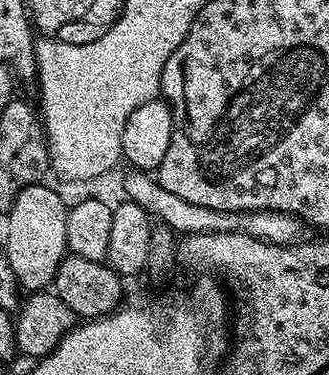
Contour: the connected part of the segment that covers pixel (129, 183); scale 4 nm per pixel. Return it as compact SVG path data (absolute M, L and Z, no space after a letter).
M133 172L122 182L122 190L129 201L140 204L140 208L144 208L150 213L151 219L168 224L179 236L188 234L219 234L220 232L232 232L233 234L247 234L258 240L271 242L272 244L280 244L281 246L291 246L294 242L299 241L303 237L302 230L304 224L299 218L293 218L291 214L281 214L275 210L241 210L240 212L220 212L212 208L200 208L198 204L188 204L188 200L180 200L180 196L176 196L173 192L168 192L168 188L164 188L158 183L157 177L151 176L146 172Z

